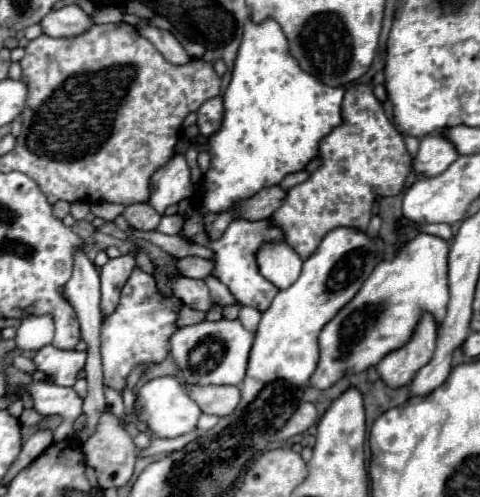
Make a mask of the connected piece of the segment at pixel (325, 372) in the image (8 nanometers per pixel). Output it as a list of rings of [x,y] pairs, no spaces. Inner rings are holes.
[[[417,234],[407,240],[391,258],[383,258],[355,294],[355,298],[325,324],[319,334],[319,366],[311,376],[311,386],[329,388],[343,376],[359,374],[375,366],[389,352],[405,346],[419,320],[429,312],[437,324],[443,322],[449,302],[447,290],[447,252],[449,244],[433,234]],[[389,264],[403,264],[391,268]]]

